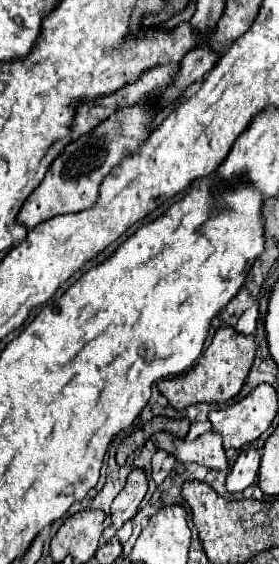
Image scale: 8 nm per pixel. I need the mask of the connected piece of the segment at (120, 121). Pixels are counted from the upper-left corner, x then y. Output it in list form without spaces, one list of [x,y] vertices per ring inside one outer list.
[[[145,105],[125,107],[125,109],[117,111],[115,115],[111,115],[109,119],[105,119],[93,133],[69,143],[65,147],[63,155],[59,155],[53,161],[53,165],[49,167],[41,185],[31,193],[31,197],[21,207],[21,211],[17,215],[17,223],[31,229],[55,215],[79,213],[79,211],[93,207],[93,203],[97,201],[97,195],[99,195],[99,185],[105,179],[105,175],[123,157],[135,153],[139,149],[139,145],[145,143],[145,139],[149,137],[147,125],[153,121],[155,115],[157,115],[157,111],[151,107],[145,107]]]

